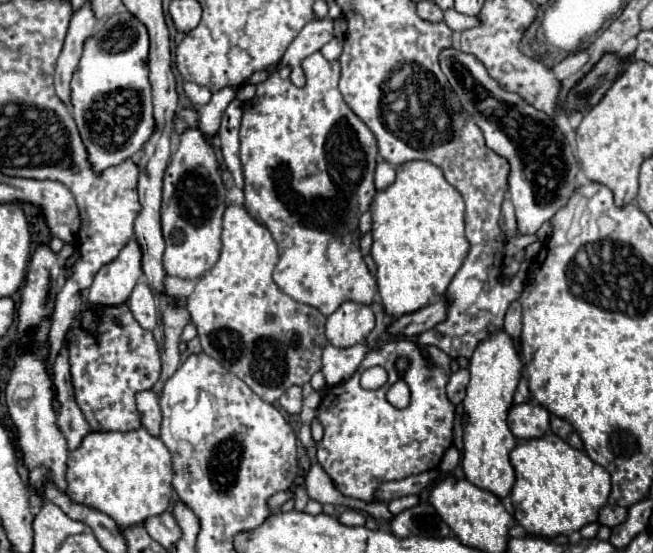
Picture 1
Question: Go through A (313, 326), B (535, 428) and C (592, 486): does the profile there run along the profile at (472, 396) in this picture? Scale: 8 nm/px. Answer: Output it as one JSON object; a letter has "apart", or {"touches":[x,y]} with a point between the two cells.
{"A":"apart","B":{"touches":[508,424]},"C":{"touches":[512,467]}}

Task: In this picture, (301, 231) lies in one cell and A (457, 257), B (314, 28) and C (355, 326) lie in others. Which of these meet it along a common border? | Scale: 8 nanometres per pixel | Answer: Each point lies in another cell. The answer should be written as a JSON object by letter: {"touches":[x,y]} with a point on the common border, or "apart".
{"A":{"touches":[376,285]},"B":{"touches":[301,68]},"C":{"touches":[348,300]}}

